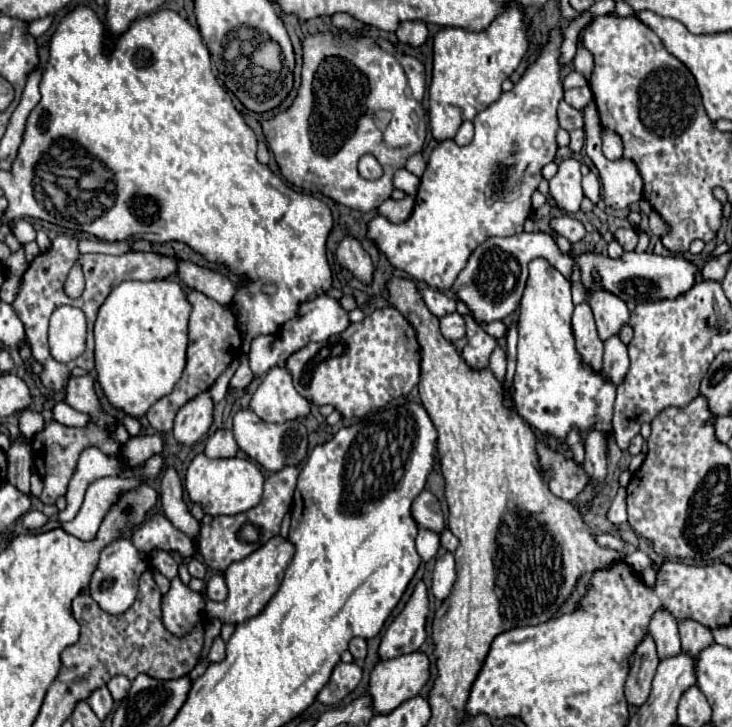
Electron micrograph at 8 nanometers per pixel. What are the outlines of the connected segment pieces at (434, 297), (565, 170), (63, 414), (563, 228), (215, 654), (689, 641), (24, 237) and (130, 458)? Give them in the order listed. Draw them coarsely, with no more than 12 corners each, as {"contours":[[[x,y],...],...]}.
{"contours":[[[422,289],[422,299],[438,318],[456,311],[456,301],[438,289]],[[578,159],[560,161],[550,179],[558,207],[580,209],[582,173]],[[66,403],[56,405],[54,421],[66,427],[86,427],[92,417]],[[568,215],[552,217],[550,227],[556,235],[578,243],[584,225]],[[216,637],[208,653],[208,663],[226,657],[226,643]],[[696,621],[680,623],[682,651],[696,657],[714,643],[712,631]],[[24,219],[12,223],[12,233],[22,245],[36,241],[36,231]],[[138,435],[122,445],[126,465],[162,453],[160,435]]]}

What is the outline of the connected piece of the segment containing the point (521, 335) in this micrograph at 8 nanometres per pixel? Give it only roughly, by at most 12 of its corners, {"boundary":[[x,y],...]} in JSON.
{"boundary":[[530,261],[514,403],[564,441],[612,431],[616,385],[574,347],[570,281]]}

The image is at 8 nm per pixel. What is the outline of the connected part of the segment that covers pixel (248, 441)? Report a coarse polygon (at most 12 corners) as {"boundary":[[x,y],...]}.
{"boundary":[[234,415],[238,447],[276,473],[306,459],[302,421]]}

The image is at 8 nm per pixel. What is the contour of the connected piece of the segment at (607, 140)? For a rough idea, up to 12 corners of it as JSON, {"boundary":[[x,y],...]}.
{"boundary":[[600,127],[608,159],[620,159],[624,145],[612,129]]}

